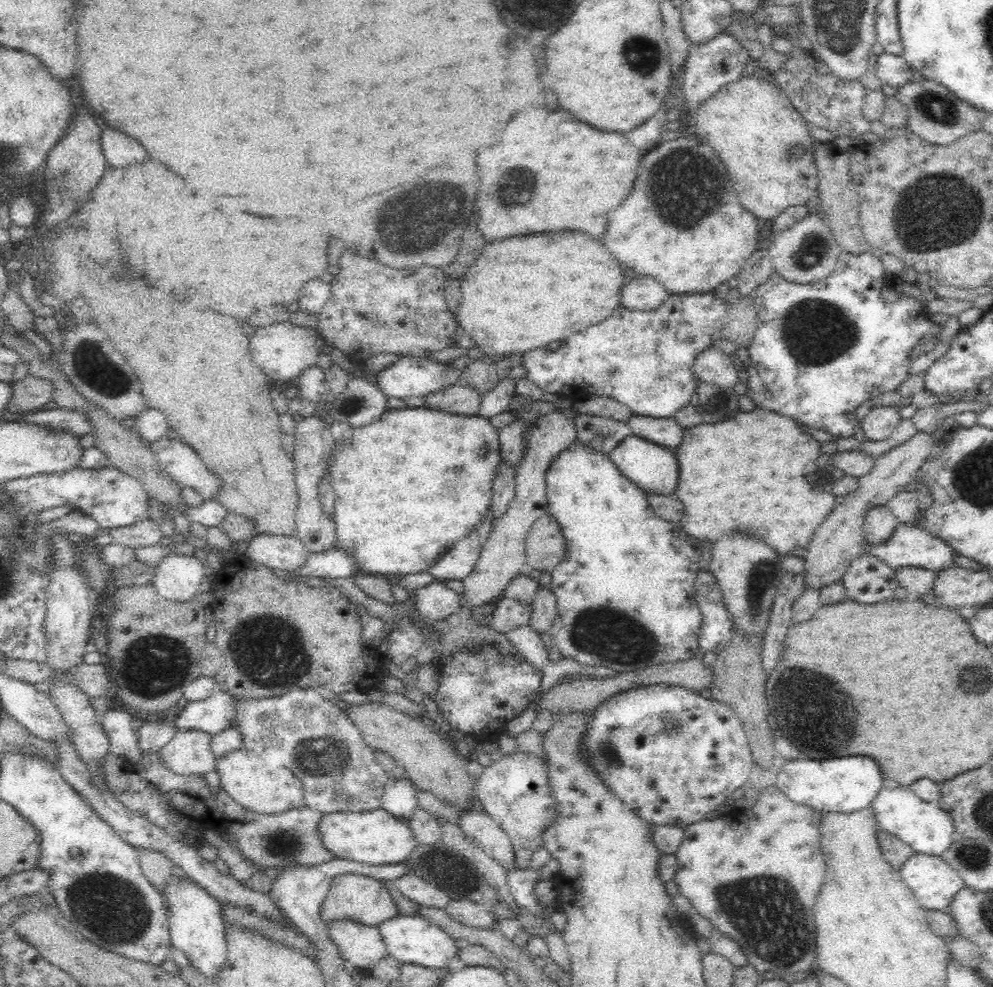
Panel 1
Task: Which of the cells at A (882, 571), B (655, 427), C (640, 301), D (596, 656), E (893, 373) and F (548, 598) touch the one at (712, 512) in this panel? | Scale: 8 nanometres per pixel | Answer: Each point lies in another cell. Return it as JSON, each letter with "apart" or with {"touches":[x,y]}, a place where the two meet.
{"A":"apart","B":{"touches":[681,439]},"C":"apart","D":{"touches":[687,533]},"E":{"touches":[777,413]},"F":"apart"}

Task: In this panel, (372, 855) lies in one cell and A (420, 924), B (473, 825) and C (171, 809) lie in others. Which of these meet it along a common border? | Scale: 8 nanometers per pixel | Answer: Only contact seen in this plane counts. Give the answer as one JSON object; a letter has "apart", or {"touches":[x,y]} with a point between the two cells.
{"A":"apart","B":"apart","C":{"touches":[320,837]}}

